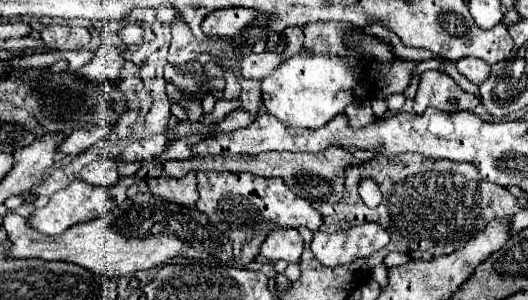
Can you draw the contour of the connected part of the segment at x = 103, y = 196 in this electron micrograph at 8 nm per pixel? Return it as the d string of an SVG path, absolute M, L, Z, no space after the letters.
M140 170L133 176L121 178L115 187L95 187L95 185L87 185L85 181L81 179L75 179L71 185L67 185L65 189L57 191L53 197L49 197L49 203L41 209L35 209L31 213L31 217L27 219L29 221L29 227L33 227L35 231L39 233L45 233L45 235L61 235L63 231L67 231L69 227L77 225L77 223L85 223L89 219L95 219L99 215L105 215L107 211L113 211L117 205L121 205L125 201L125 193L131 185L136 182L145 180L149 175L143 175Z

